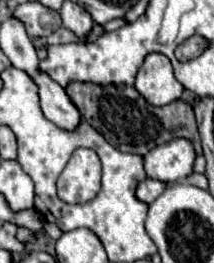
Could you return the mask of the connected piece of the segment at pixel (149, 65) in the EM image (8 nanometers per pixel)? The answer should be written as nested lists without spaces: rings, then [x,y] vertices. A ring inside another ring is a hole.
[[[161,53],[145,57],[135,79],[135,89],[151,105],[169,105],[183,93],[183,85],[175,79],[169,59]]]

